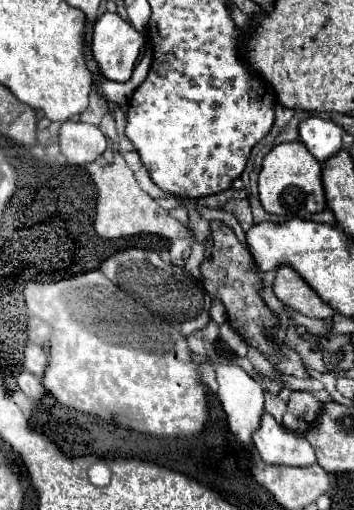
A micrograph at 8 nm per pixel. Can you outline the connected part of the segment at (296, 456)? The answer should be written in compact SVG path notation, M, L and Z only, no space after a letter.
M269 413L263 415L261 431L257 431L253 443L267 465L309 467L315 463L315 453L307 439L277 423Z

